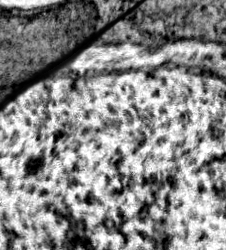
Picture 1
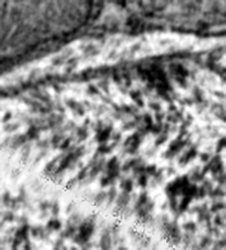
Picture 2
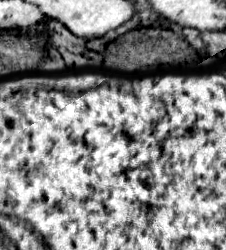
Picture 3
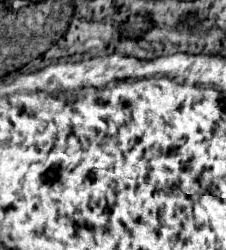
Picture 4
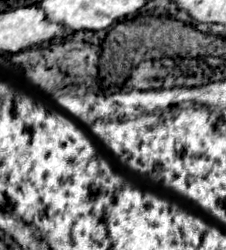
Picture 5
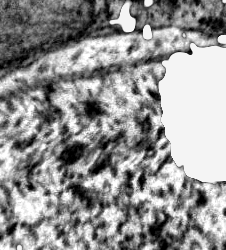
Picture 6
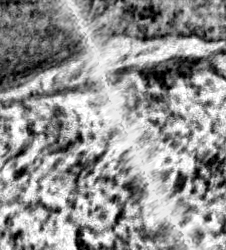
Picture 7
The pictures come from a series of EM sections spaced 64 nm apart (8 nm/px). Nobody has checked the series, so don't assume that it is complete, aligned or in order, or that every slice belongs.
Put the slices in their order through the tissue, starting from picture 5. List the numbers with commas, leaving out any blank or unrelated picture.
5, 3, 4, 1, 7, 2, 6

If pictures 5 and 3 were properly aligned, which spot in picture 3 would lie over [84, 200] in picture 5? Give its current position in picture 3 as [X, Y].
[84, 193]

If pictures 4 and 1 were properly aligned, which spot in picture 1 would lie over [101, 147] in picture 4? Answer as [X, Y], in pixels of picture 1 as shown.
[102, 139]

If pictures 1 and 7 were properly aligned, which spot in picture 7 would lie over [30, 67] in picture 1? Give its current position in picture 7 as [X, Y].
[24, 61]

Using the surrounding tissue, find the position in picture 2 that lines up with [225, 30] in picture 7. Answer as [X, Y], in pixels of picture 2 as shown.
[221, 31]

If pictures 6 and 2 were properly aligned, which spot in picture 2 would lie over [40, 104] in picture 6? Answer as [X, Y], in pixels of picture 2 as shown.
[33, 100]

